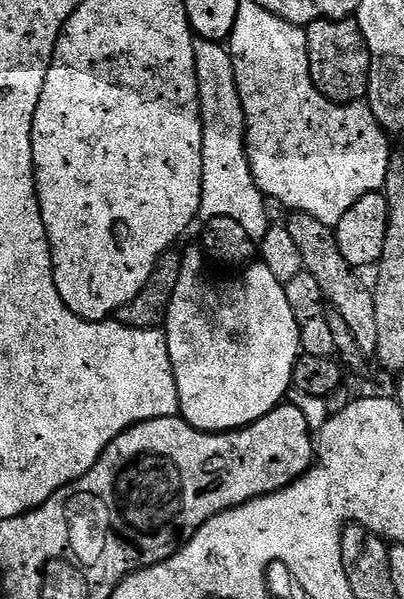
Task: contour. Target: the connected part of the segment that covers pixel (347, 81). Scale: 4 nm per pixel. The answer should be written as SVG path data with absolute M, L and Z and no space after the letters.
M356 19L316 20L305 28L311 81L333 104L356 104L369 95L371 54Z

